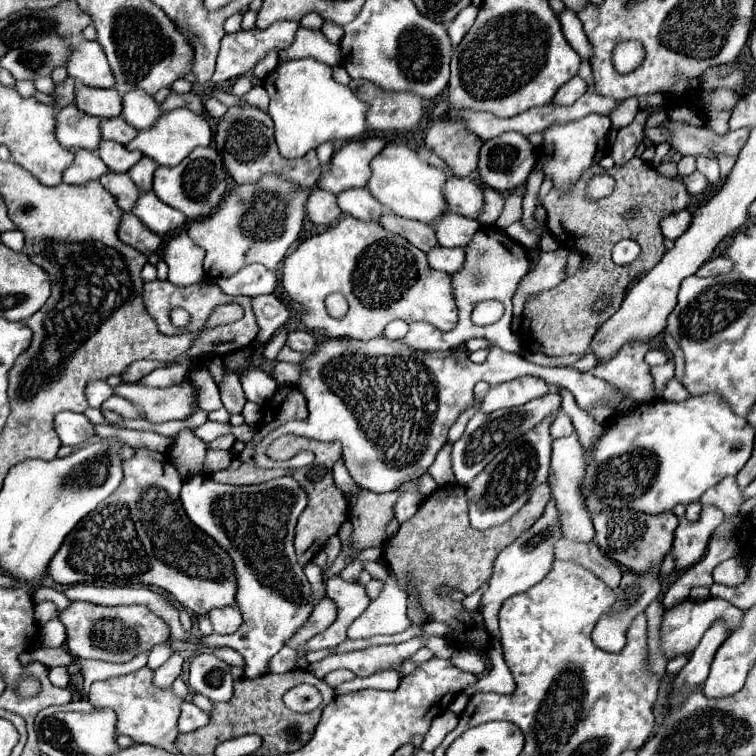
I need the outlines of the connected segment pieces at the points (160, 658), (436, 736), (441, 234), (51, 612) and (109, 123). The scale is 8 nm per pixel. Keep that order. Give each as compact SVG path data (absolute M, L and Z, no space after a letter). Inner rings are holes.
M165 640L163 644L159 644L159 646L153 646L153 648L151 648L147 666L149 666L151 670L157 670L159 666L163 666L163 664L169 660L169 656L171 656L171 654L173 654L173 650L171 650L171 640Z
M451 710L437 716L432 720L431 728L425 734L420 748L426 752L433 752L455 726L457 726L457 714L453 714Z
M445 212L435 224L435 234L441 246L453 248L453 246L467 246L473 238L473 234L481 228L481 224L477 220L453 214L453 212Z
M41 602L34 607L34 618L39 624L45 624L47 620L57 616L56 605L53 602Z
M121 116L113 120L103 120L101 130L103 130L103 140L115 140L119 144L129 144L139 134L139 130L131 128Z

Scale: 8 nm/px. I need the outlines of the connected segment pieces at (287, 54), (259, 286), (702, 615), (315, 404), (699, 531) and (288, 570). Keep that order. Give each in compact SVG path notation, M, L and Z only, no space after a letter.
M299 28L295 34L295 42L279 50L279 62L287 60L297 60L297 58L317 58L329 66L341 62L341 50L337 44L331 44L321 30L309 30L309 28Z
M249 264L231 278L217 278L217 284L223 288L225 294L245 294L253 298L261 294L271 294L277 284L277 276L261 264Z
M707 598L707 600L685 600L681 602L679 606L671 608L665 612L663 616L663 628L661 628L661 646L663 646L663 652L673 658L673 656L679 656L679 654L691 654L695 650L695 646L699 644L703 632L715 622L723 618L727 622L727 626L731 630L735 630L739 624L741 624L741 618L743 618L743 610L729 604L727 600L721 600L721 598Z
M383 336L371 338L369 342L339 338L317 344L315 352L307 354L301 364L303 372L297 388L307 400L309 418L279 426L275 439L283 434L295 434L321 442L339 440L351 478L361 488L377 494L393 492L429 470L437 452L447 444L449 428L473 406L473 386L479 380L501 384L521 376L537 376L551 386L569 388L583 410L603 402L617 408L623 400L615 388L609 388L605 380L595 378L591 372L545 368L499 348L491 348L487 360L475 364L461 350L415 352L401 340L387 340Z
M703 508L699 522L687 522L685 518L681 520L679 528L675 530L675 540L673 540L673 556L675 556L675 568L683 570L693 564L697 564L709 544L709 538L713 530L723 522L725 514L719 512L719 508Z
M199 474L189 478L181 488L181 504L191 518L193 524L197 524L203 532L207 532L221 548L229 552L235 564L237 572L237 604L243 614L243 626L239 632L231 636L209 636L209 638L195 638L191 634L181 632L181 640L185 642L199 642L209 646L231 646L245 658L245 676L257 678L265 674L269 658L273 658L285 642L307 624L311 612L313 612L313 590L309 580L303 574L303 568L297 562L295 548L293 548L293 536L295 536L295 524L299 514L307 506L307 492L299 486L299 482L293 476L281 476L263 484L255 486L227 486L213 482L209 476Z

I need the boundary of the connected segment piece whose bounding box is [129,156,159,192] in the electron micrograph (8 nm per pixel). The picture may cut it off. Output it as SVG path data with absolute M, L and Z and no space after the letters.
M143 156L131 170L129 170L129 176L133 178L135 186L141 190L141 192L147 192L151 190L151 180L153 180L153 172L157 170L159 164L155 164L155 160Z

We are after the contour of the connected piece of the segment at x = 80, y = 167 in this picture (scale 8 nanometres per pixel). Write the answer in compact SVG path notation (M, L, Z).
M77 150L75 152L75 162L63 174L63 182L83 184L83 182L99 180L107 172L109 172L109 168L103 164L99 154L95 154L91 150Z

